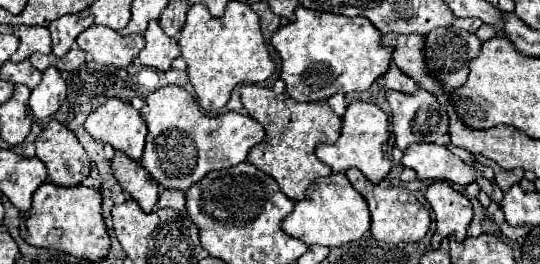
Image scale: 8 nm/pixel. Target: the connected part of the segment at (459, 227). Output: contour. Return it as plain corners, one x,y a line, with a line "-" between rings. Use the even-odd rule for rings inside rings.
434,182
432,186
428,186
424,196
430,202
438,222
436,232
432,236
432,248
438,248
440,240
450,234
464,242
466,230
472,220
470,200
446,182

